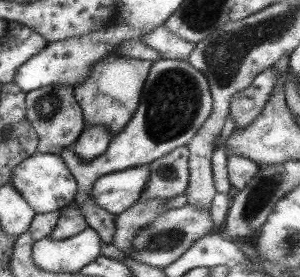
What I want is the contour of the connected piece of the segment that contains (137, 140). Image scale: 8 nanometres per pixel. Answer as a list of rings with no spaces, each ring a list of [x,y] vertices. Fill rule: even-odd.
[[[161,58],[152,63],[147,81],[144,83],[143,93],[140,95],[140,105],[133,114],[132,120],[124,130],[115,137],[111,137],[111,142],[104,154],[85,163],[77,159],[76,153],[71,151],[70,147],[58,153],[76,180],[76,195],[73,203],[84,215],[88,227],[97,233],[101,242],[105,244],[113,242],[115,222],[113,214],[103,213],[92,200],[93,182],[101,176],[132,170],[133,167],[147,166],[163,158],[176,147],[187,146],[199,133],[201,125],[205,123],[211,111],[212,95],[207,77],[187,61]]]

